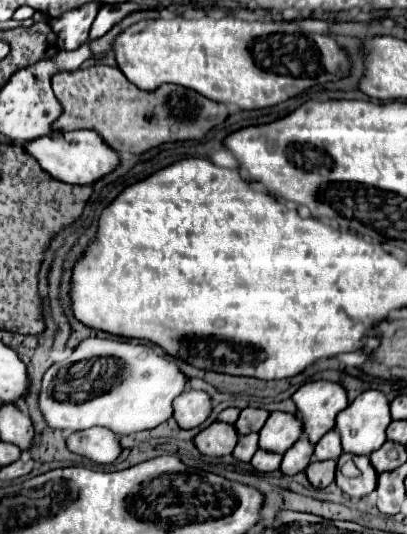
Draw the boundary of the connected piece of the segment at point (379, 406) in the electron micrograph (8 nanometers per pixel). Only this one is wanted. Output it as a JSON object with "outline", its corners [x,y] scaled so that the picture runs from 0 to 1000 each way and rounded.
{"outline":[[[921,728],[892,732],[867,755],[857,755],[843,766],[843,773],[828,777],[828,788],[823,788],[823,800],[838,815],[843,848],[912,852],[926,837],[946,830],[946,803],[956,792],[961,792],[961,777],[956,777],[956,751],[946,747],[946,740]]]}

